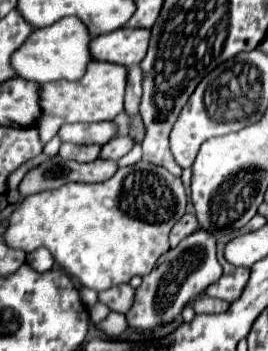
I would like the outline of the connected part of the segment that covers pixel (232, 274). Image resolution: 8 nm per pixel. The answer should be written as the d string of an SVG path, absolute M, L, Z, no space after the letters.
M224 236L216 240L216 246L218 246L218 262L222 264L224 274L222 274L222 278L218 282L210 284L208 290L204 290L200 296L210 296L210 298L220 298L220 300L236 302L242 296L242 292L244 292L244 288L248 284L250 268L238 268L238 266L232 266L232 264L228 264L224 260L222 250L224 250L224 244L226 242L228 240L224 240Z

